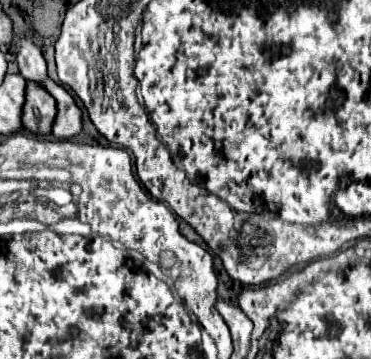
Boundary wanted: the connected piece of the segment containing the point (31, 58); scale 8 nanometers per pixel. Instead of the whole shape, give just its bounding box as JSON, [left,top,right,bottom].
[16,37,46,83]

